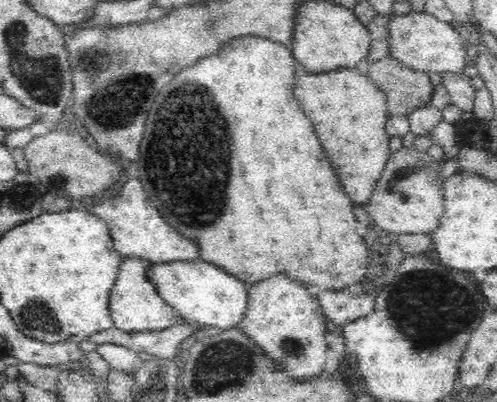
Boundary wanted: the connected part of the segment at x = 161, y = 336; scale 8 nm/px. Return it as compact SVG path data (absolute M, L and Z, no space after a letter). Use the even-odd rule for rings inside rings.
M179 321L171 327L160 330L125 331L118 327L111 330L101 331L93 335L89 341L98 344L121 345L139 353L165 358L182 356L180 345L187 341L191 335L195 335L202 325L188 321Z

